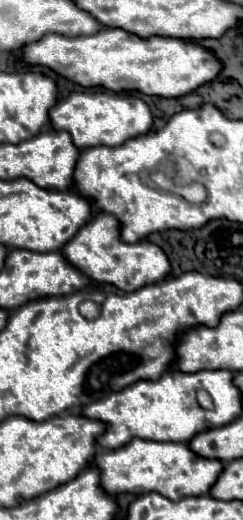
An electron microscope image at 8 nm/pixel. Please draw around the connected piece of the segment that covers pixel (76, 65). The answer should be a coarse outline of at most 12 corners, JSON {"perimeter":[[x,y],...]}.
{"perimeter":[[103,27],[23,61],[83,87],[183,97],[223,69],[197,43]]}

